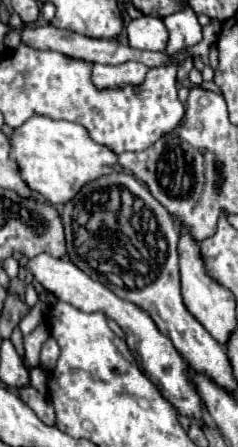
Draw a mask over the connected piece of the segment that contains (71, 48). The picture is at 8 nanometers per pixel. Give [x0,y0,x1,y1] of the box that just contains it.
[22,24,168,66]

